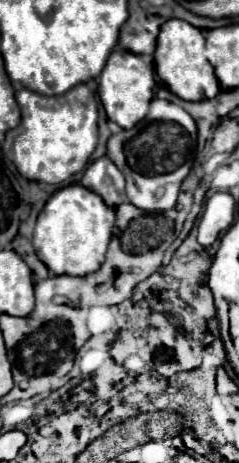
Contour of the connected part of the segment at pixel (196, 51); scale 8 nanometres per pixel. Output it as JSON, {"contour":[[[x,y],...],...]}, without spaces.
{"contour":[[[168,20],[160,28],[158,46],[154,52],[156,74],[182,100],[214,98],[220,92],[220,84],[214,74],[214,68],[204,54],[204,48],[206,48],[205,32],[194,28],[192,24],[188,24],[184,20]]]}

